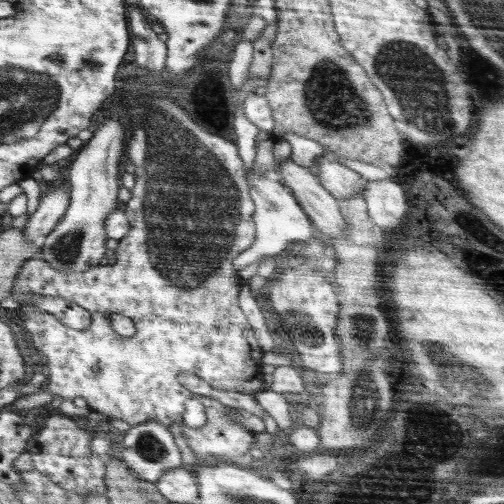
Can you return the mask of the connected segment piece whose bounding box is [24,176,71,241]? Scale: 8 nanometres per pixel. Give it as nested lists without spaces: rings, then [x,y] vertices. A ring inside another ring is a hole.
[[[59,177],[54,186],[40,197],[40,203],[30,215],[24,227],[24,237],[30,241],[42,241],[62,220],[70,204],[71,188]]]

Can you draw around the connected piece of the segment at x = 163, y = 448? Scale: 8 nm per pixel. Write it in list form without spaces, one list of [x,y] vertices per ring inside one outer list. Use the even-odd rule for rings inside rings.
[[[156,420],[132,426],[125,433],[117,436],[117,439],[121,446],[120,460],[126,464],[126,468],[130,472],[134,472],[144,482],[150,482],[156,486],[156,482],[160,480],[160,476],[164,472],[182,466],[180,451],[174,442],[172,433],[164,431],[160,422],[156,422]]]

